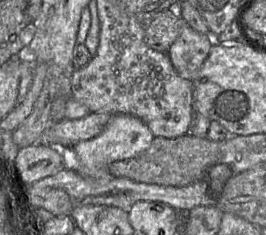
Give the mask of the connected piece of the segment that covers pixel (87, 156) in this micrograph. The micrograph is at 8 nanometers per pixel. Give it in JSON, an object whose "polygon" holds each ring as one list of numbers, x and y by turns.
{"polygon":[[112,115,100,135,90,140,78,142,75,146,72,147,71,151,73,151,77,158,77,171,79,171,86,178,89,178,93,181,98,183,106,183,109,182,112,178,118,178,113,177,108,172,108,166,111,163,133,158,146,151,151,146,154,138,155,136,149,127,138,117,133,115]]}

